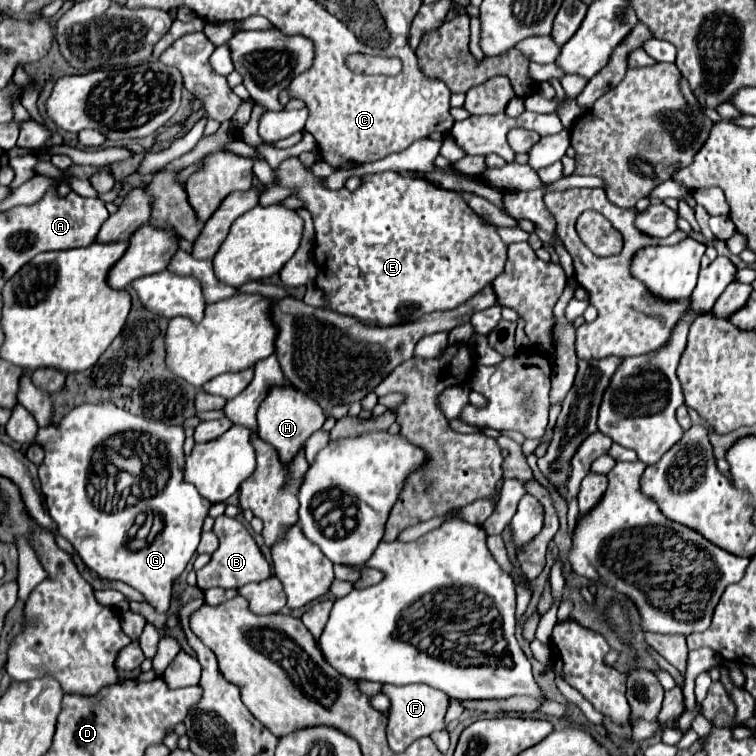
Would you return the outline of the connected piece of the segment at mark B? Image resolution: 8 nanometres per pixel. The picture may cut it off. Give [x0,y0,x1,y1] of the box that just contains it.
[196,514,272,590]

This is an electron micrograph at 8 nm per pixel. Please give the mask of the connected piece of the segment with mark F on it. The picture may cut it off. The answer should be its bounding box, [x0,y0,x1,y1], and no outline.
[384,684,448,752]

